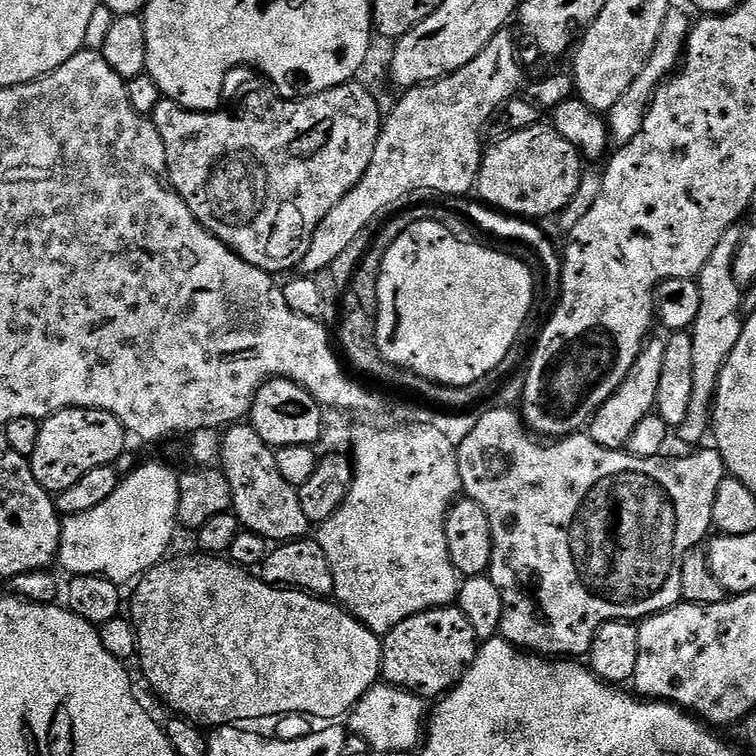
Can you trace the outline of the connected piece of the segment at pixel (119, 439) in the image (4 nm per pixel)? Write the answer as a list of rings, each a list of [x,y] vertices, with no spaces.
[[[67,408],[48,417],[39,428],[36,445],[30,451],[30,463],[34,478],[49,490],[74,486],[90,470],[115,465],[115,460],[124,452],[124,423],[101,408]]]

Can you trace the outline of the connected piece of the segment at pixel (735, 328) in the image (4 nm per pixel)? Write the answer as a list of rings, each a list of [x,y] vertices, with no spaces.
[[[739,227],[731,228],[722,236],[714,253],[707,260],[706,266],[697,277],[700,290],[701,306],[692,327],[694,346],[693,396],[689,411],[710,412],[715,399],[716,386],[725,362],[733,352],[744,325],[742,314],[742,286],[733,275],[733,262],[738,246],[741,244],[743,231]]]

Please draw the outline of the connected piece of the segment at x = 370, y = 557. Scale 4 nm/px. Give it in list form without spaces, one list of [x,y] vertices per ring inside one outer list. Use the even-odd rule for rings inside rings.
[[[417,426],[411,430],[368,430],[368,433],[360,432],[356,436],[352,486],[339,511],[322,525],[322,532],[324,532],[322,543],[334,570],[335,599],[374,633],[393,632],[399,624],[406,622],[411,616],[428,612],[432,608],[449,607],[457,599],[462,580],[457,568],[452,564],[445,524],[448,521],[449,512],[452,511],[453,505],[461,495],[456,488],[456,469],[460,467],[460,464],[458,457],[452,460],[452,452],[456,448],[448,448],[450,439],[452,436],[447,431],[439,432],[436,426]]]

